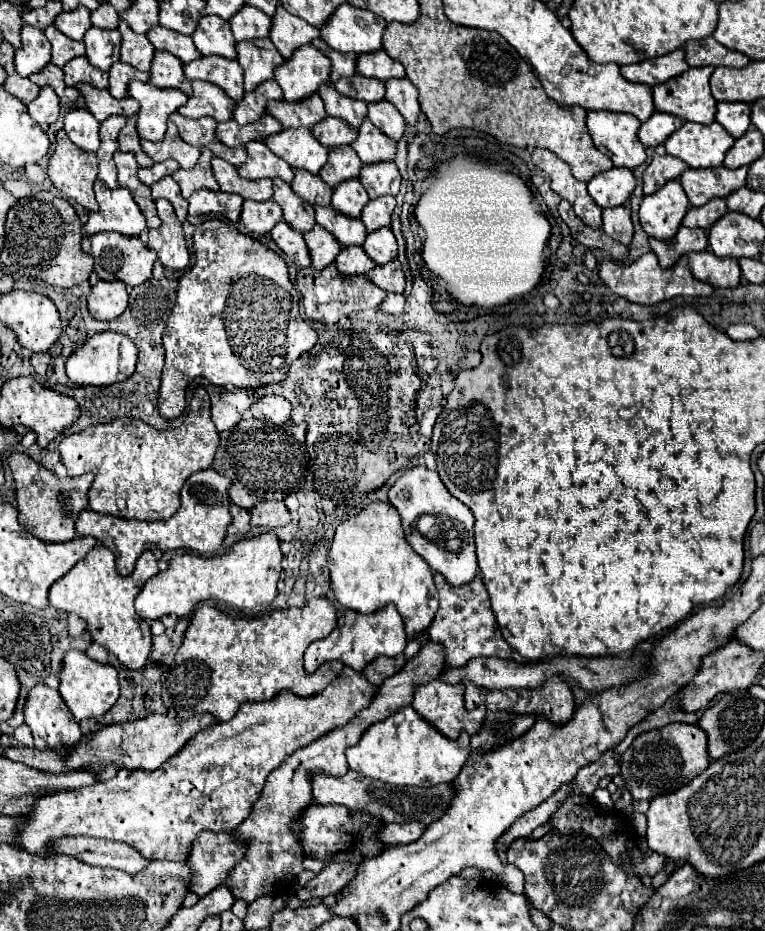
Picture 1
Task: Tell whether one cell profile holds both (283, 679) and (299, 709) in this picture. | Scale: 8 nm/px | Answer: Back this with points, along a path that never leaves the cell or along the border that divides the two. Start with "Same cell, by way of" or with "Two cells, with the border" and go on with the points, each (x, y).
Two cells, with the border (238, 711), (240, 704), (244, 702), (272, 700), (281, 691), (293, 692), (293, 695), (299, 696), (301, 699), (311, 698), (323, 692), (341, 672)

